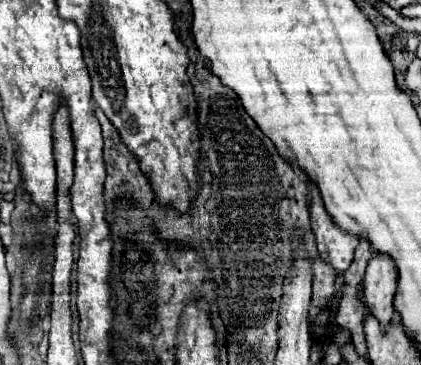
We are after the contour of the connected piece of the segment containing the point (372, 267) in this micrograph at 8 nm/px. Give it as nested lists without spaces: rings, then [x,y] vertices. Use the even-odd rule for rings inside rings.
[[[374,254],[374,258],[368,262],[366,268],[366,276],[364,276],[364,304],[368,308],[368,312],[380,322],[382,330],[386,332],[386,328],[392,322],[392,314],[394,314],[394,292],[396,292],[396,266],[390,260],[390,256],[382,256],[382,254]]]

